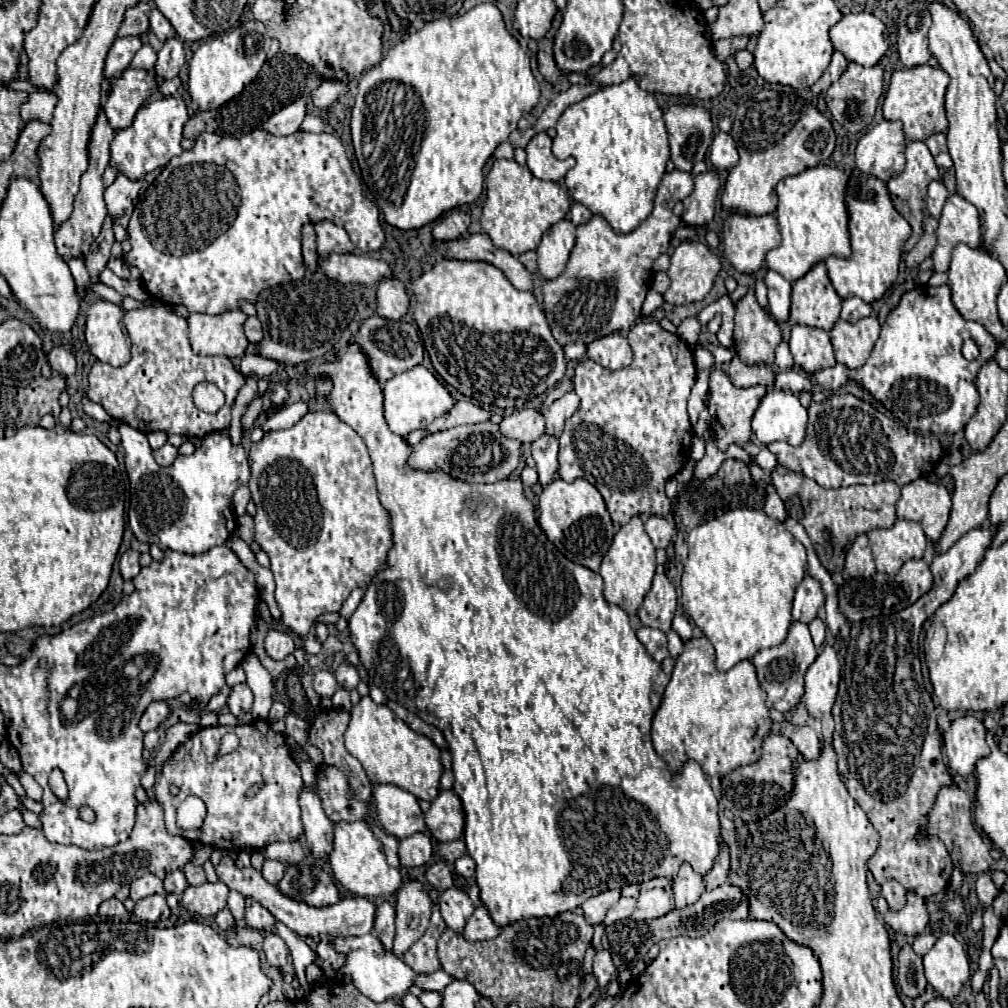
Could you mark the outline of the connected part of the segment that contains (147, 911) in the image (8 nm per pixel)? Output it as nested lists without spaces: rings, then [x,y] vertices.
[[[154,894],[154,896],[146,896],[146,898],[138,900],[134,906],[134,914],[146,922],[156,922],[160,918],[168,918],[170,908],[166,904],[166,896]]]

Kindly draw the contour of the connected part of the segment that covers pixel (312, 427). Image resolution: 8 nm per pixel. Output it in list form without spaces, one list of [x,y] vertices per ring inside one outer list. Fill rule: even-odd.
[[[308,412],[304,418],[300,418],[294,426],[284,428],[284,430],[276,430],[276,432],[266,432],[264,438],[258,444],[250,446],[250,492],[252,492],[252,500],[256,504],[256,526],[254,526],[254,540],[260,544],[260,548],[268,554],[270,558],[270,570],[274,574],[276,580],[276,602],[278,608],[282,612],[282,622],[294,630],[300,636],[306,636],[310,626],[316,622],[316,618],[320,614],[326,612],[338,612],[342,608],[342,602],[350,596],[350,592],[354,588],[366,588],[372,578],[376,576],[376,572],[384,566],[386,568],[386,554],[392,548],[392,530],[390,530],[390,518],[388,512],[384,510],[384,506],[378,500],[378,490],[376,490],[376,480],[372,474],[372,462],[368,456],[368,450],[364,446],[364,440],[356,434],[354,428],[350,428],[348,424],[344,424],[334,412]]]

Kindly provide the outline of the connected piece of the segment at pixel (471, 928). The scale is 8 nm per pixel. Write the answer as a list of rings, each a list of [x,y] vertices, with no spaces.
[[[476,908],[474,914],[470,916],[462,936],[470,942],[474,940],[488,940],[488,938],[494,938],[498,936],[498,932],[502,932],[502,926],[494,924],[494,920],[490,918],[488,910],[486,908]]]

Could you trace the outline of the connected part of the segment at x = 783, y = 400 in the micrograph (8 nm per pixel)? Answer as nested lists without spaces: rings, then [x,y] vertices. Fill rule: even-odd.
[[[776,388],[768,390],[752,418],[752,430],[766,446],[776,440],[800,446],[806,436],[806,424],[808,412],[800,404],[798,396]]]

